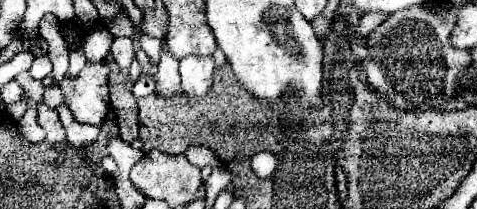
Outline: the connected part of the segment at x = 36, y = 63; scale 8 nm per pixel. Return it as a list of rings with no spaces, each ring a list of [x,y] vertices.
[[[48,55],[36,57],[29,69],[29,74],[36,80],[43,80],[52,71]]]

